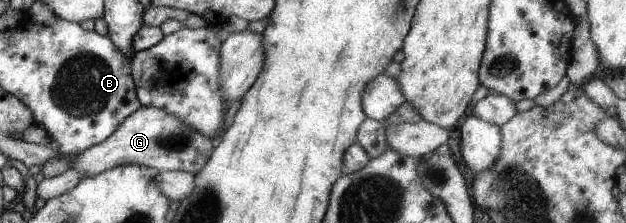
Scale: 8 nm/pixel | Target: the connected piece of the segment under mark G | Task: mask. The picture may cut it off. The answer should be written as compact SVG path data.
M140 106L123 118L107 140L78 153L78 158L72 165L84 177L92 177L124 164L134 164L155 171L184 171L194 175L206 164L214 145L214 141L182 124L176 116L166 114L161 109Z

